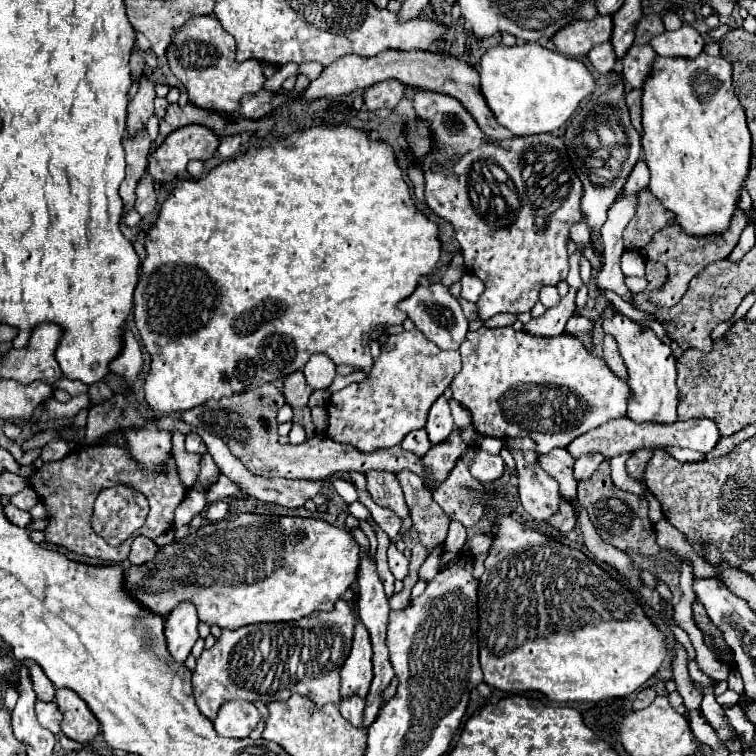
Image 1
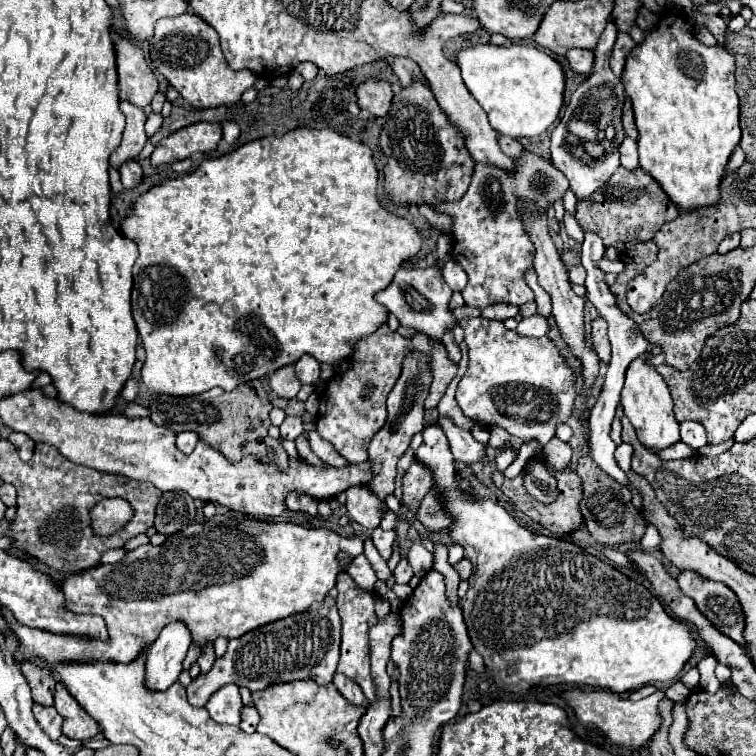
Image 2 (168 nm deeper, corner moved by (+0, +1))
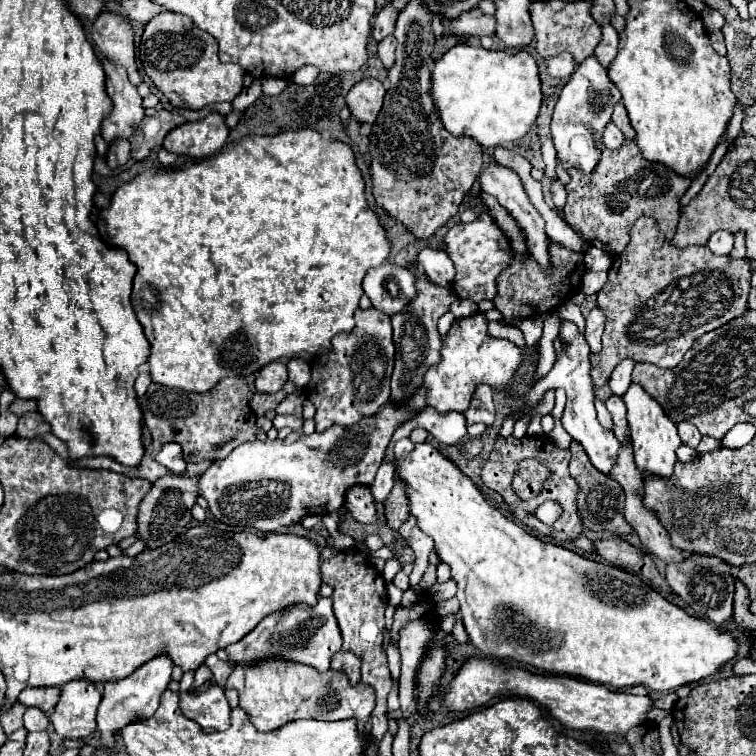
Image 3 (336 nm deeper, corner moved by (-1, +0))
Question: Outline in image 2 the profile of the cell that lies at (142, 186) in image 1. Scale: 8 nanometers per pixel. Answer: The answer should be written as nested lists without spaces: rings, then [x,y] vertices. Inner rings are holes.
[[[128,160],[120,166],[120,176],[122,176],[122,184],[124,188],[134,188],[140,180],[142,180],[142,168],[136,160]]]

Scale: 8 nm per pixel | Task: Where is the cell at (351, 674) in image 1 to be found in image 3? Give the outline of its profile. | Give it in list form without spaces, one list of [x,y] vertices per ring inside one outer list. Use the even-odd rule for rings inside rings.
[[[353,549],[347,553],[339,553],[337,557],[331,557],[321,563],[323,571],[323,583],[333,587],[333,609],[335,617],[341,627],[343,635],[343,649],[353,653],[355,657],[361,659],[361,679],[365,685],[375,689],[377,695],[377,705],[371,713],[371,733],[373,737],[381,739],[383,733],[387,731],[387,695],[391,691],[391,675],[387,667],[387,657],[381,649],[383,643],[383,627],[385,627],[385,607],[387,607],[387,589],[385,589],[385,579],[381,573],[373,569],[373,565],[365,563],[369,561],[361,551]]]

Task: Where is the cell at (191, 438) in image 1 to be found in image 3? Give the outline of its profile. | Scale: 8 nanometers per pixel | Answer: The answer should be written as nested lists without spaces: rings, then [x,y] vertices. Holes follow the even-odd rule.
[[[165,443],[161,447],[161,451],[155,457],[161,465],[165,465],[167,469],[175,471],[175,473],[183,473],[185,471],[185,459],[183,459],[183,447],[177,443]]]

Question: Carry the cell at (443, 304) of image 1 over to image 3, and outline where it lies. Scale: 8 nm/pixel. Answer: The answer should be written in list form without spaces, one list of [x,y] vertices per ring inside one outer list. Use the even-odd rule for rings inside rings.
[[[385,263],[377,269],[369,269],[363,281],[363,291],[375,309],[393,317],[417,297],[415,281],[417,275],[407,267]]]

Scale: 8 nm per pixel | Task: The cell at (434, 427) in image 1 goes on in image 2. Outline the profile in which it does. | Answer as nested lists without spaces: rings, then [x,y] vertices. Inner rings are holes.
[[[426,426],[422,436],[424,442],[416,450],[416,462],[430,470],[434,482],[432,488],[438,492],[444,512],[452,518],[450,540],[460,544],[464,548],[464,558],[474,564],[468,580],[470,588],[462,600],[468,636],[472,646],[482,654],[486,668],[492,670],[494,682],[500,688],[514,694],[526,694],[532,686],[578,684],[622,694],[652,682],[670,682],[680,674],[696,648],[688,624],[668,616],[648,588],[610,564],[584,552],[572,542],[534,534],[522,528],[500,504],[466,492],[458,482],[454,456],[440,426]]]

